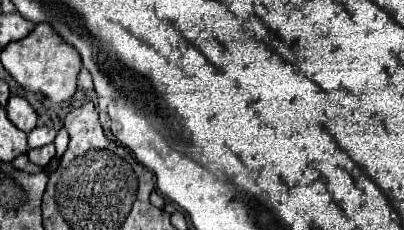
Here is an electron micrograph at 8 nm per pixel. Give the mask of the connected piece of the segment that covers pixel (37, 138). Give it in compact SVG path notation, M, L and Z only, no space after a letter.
M38 126L34 128L30 134L28 134L28 148L34 150L34 148L42 148L46 144L52 144L56 138L56 130L48 128L48 126Z

